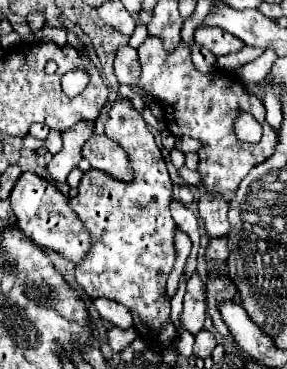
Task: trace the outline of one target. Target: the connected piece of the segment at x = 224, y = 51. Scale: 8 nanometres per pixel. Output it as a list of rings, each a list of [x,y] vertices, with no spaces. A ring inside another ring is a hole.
[[[199,27],[195,31],[195,41],[203,47],[207,47],[213,55],[229,55],[229,53],[237,53],[245,47],[245,43],[241,39],[235,39],[235,35],[227,35],[225,31],[219,29],[211,29],[211,27]]]

